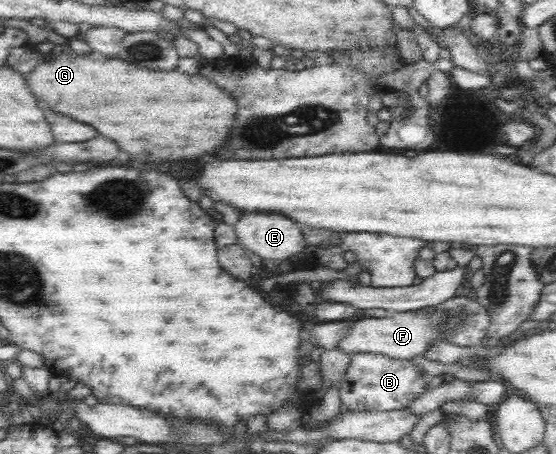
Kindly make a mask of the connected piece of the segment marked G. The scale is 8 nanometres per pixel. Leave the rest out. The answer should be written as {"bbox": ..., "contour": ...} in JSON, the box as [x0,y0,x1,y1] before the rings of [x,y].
{"bbox":[26,48,237,162],"contour":[[[49,48],[45,62],[27,76],[26,83],[34,95],[41,96],[47,102],[51,110],[93,126],[99,134],[111,138],[131,158],[141,162],[195,158],[215,152],[229,142],[227,138],[237,114],[235,98],[199,73],[185,74],[177,69],[145,70],[120,58],[109,58],[93,51],[78,55],[70,50]]]}

